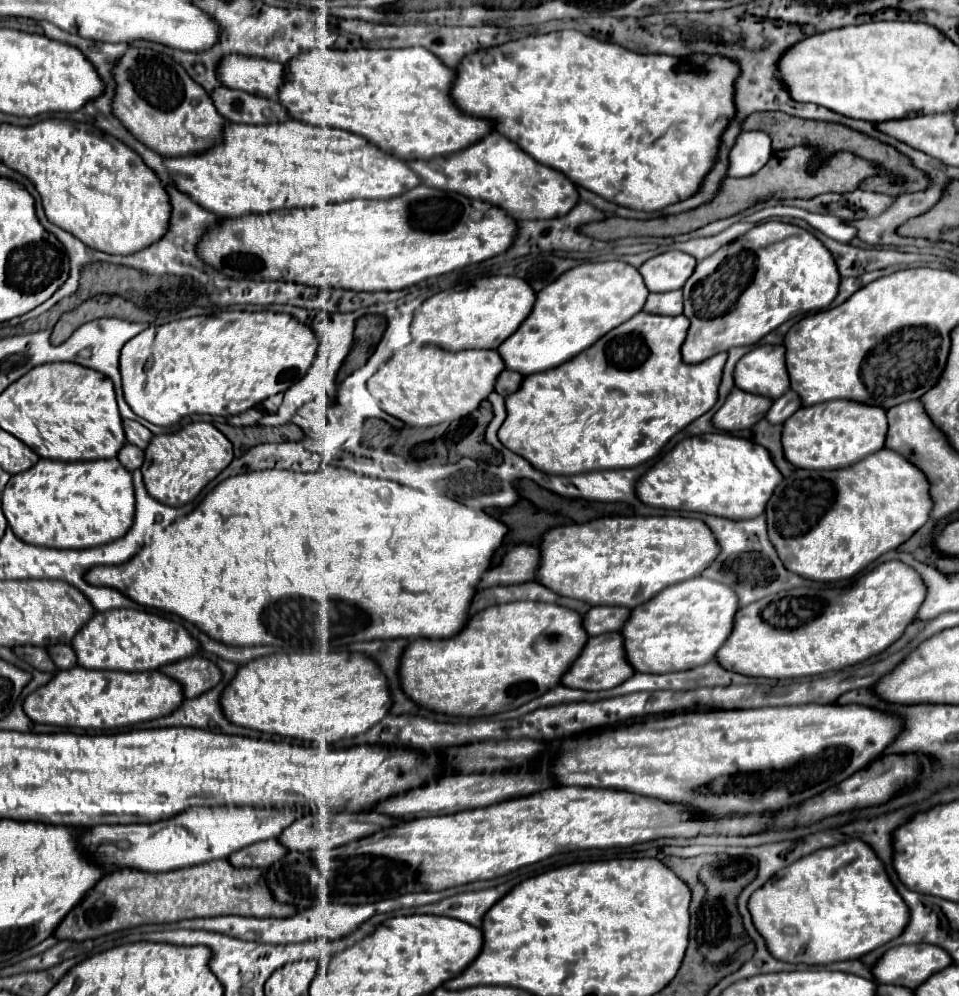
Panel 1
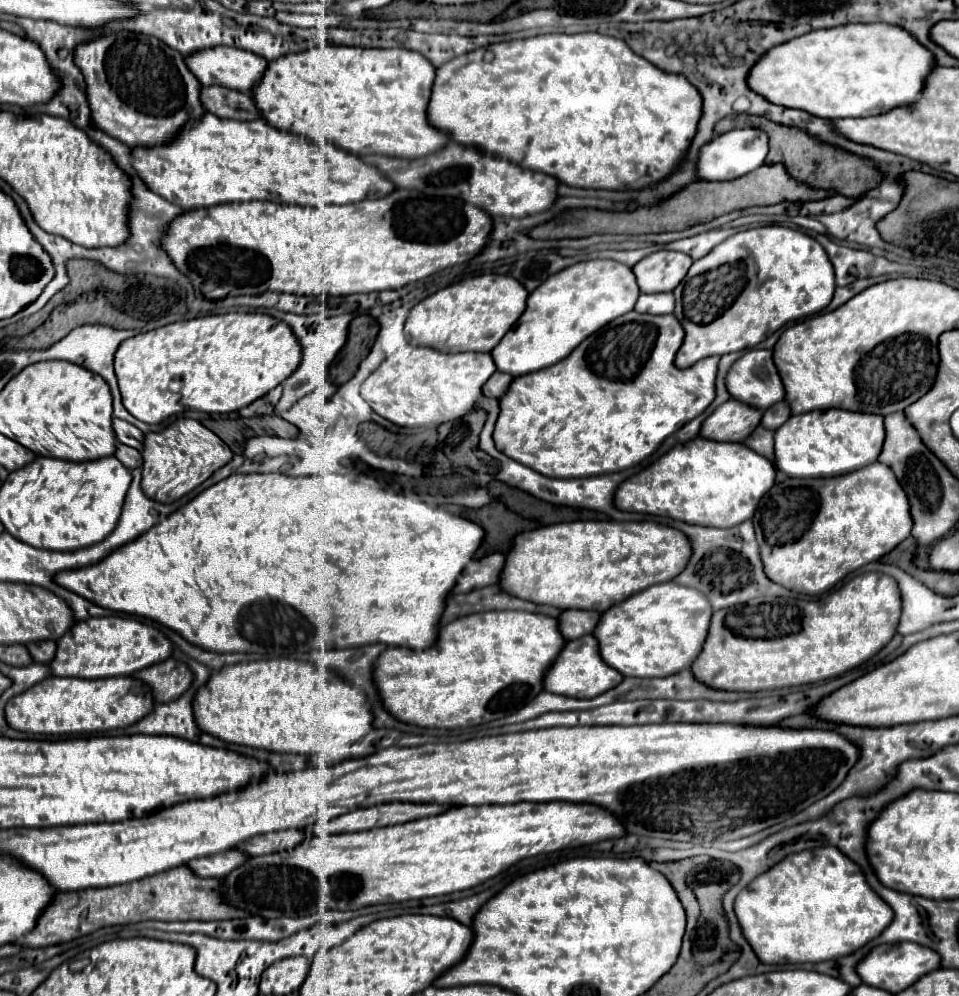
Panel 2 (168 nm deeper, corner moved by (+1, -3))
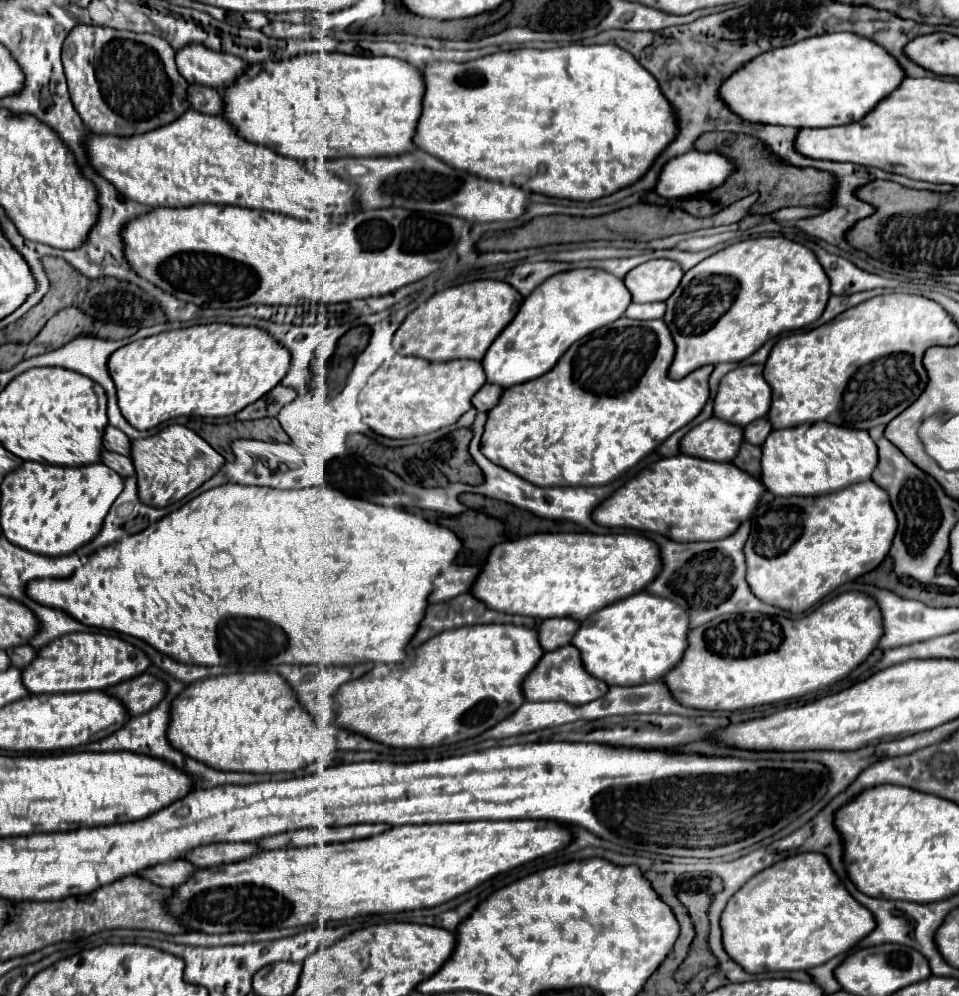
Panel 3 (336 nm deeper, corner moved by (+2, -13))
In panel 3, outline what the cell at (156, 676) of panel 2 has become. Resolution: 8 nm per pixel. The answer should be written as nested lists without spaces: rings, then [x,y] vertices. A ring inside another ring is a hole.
[[[141,674],[139,678],[111,686],[107,694],[119,698],[131,716],[139,716],[155,708],[165,698],[167,684],[153,674]]]

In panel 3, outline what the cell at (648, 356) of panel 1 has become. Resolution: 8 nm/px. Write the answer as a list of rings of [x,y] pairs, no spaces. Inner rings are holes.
[[[623,316],[623,318],[615,320],[613,324],[607,324],[607,326],[595,330],[587,338],[581,338],[579,342],[575,342],[575,346],[571,346],[567,350],[567,354],[563,354],[563,358],[555,364],[555,368],[549,370],[547,374],[543,374],[543,376],[539,376],[531,382],[523,382],[519,386],[505,388],[503,398],[499,400],[495,410],[489,412],[489,418],[487,418],[487,424],[485,424],[483,442],[481,442],[483,454],[491,462],[495,462],[495,458],[497,458],[499,466],[505,466],[513,474],[519,474],[523,480],[527,480],[535,486],[605,486],[605,484],[611,484],[613,480],[621,478],[629,468],[633,468],[637,462],[641,462],[645,456],[649,456],[673,432],[687,426],[695,416],[699,416],[699,412],[703,410],[703,406],[709,398],[707,380],[713,372],[713,366],[703,366],[703,368],[691,372],[683,380],[671,380],[667,376],[667,370],[673,362],[673,354],[675,354],[675,342],[673,342],[673,336],[671,336],[671,332],[669,332],[669,328],[665,326],[663,320],[631,320],[631,318]]]

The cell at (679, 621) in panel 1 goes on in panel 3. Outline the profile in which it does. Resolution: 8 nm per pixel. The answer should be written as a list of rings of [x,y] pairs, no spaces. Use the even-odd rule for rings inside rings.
[[[639,592],[587,618],[579,634],[575,634],[573,646],[579,646],[583,664],[595,678],[601,678],[609,686],[637,686],[663,680],[681,662],[689,646],[687,634],[689,616],[679,604],[669,598]]]

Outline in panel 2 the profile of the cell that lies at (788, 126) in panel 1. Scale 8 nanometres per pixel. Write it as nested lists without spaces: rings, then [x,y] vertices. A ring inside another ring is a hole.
[[[732,114],[732,116],[726,116],[724,120],[718,120],[716,122],[716,128],[714,132],[716,134],[724,134],[728,130],[734,130],[734,128],[758,128],[762,132],[768,134],[770,138],[770,152],[766,156],[766,164],[784,164],[788,174],[802,182],[802,184],[808,184],[810,188],[820,188],[820,190],[834,190],[836,194],[842,194],[846,198],[856,198],[856,196],[862,196],[866,190],[874,188],[876,186],[876,168],[872,162],[860,158],[860,156],[854,156],[850,152],[844,152],[844,150],[836,150],[834,146],[828,146],[828,144],[820,144],[816,138],[808,136],[804,130],[798,130],[798,128],[788,128],[788,126],[780,126],[764,116],[750,116],[750,114]]]

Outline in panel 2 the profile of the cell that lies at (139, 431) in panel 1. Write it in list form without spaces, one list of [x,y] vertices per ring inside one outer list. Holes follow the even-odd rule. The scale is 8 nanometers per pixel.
[[[114,418],[112,424],[114,424],[114,434],[116,434],[118,442],[122,442],[126,446],[132,446],[136,450],[142,450],[144,434],[136,426],[132,426],[132,424],[128,424],[128,422],[120,420],[120,418]]]

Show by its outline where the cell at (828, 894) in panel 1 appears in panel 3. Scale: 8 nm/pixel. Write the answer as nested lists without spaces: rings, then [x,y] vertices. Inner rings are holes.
[[[799,854],[759,872],[723,910],[723,946],[747,972],[809,970],[845,954],[875,930],[875,916],[847,890],[823,854]]]

